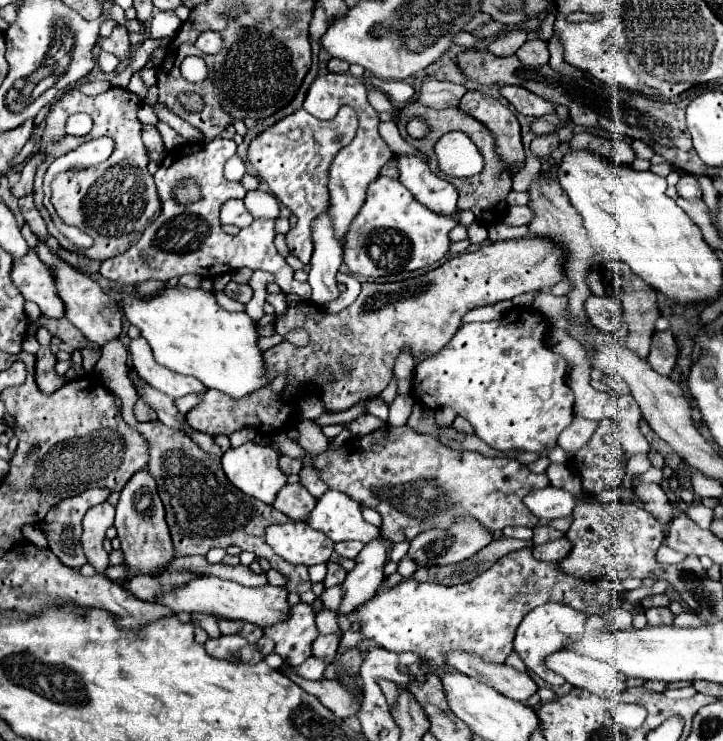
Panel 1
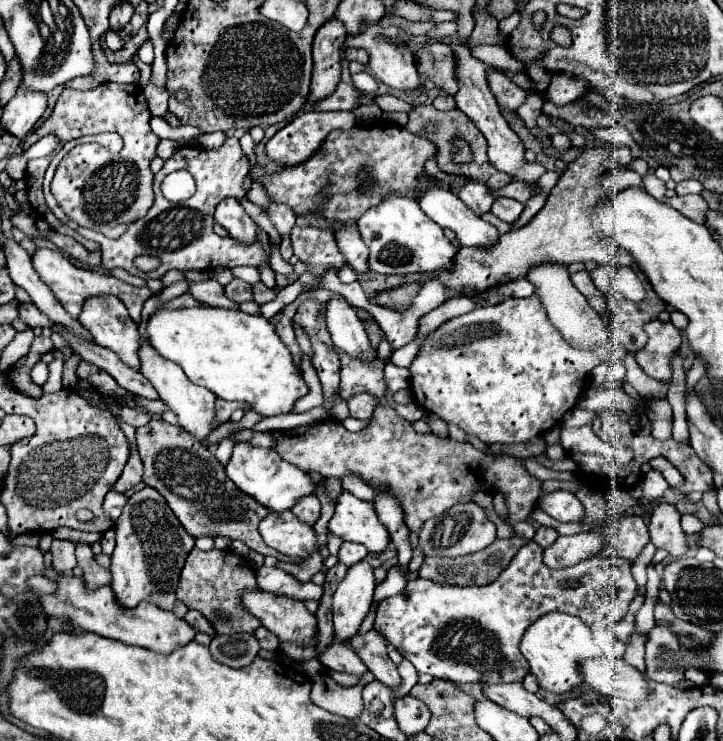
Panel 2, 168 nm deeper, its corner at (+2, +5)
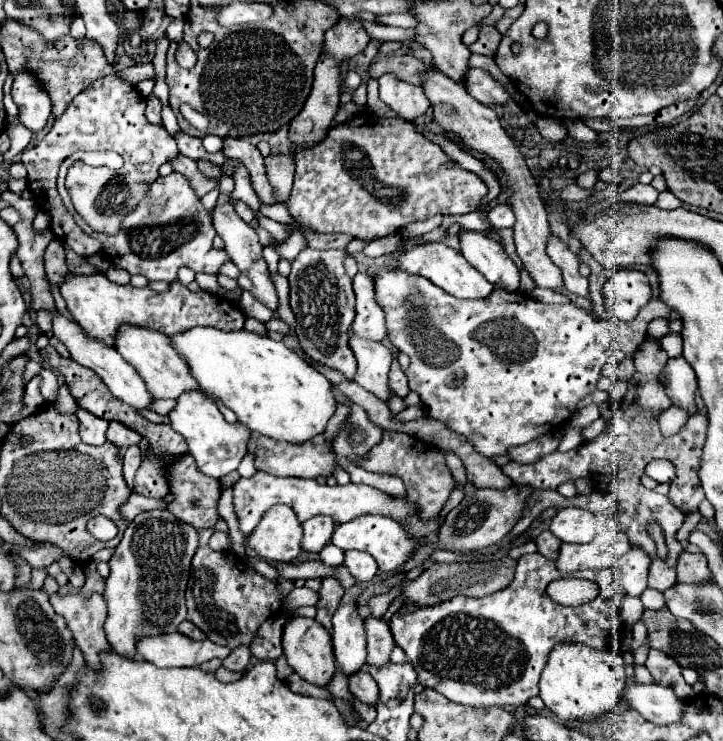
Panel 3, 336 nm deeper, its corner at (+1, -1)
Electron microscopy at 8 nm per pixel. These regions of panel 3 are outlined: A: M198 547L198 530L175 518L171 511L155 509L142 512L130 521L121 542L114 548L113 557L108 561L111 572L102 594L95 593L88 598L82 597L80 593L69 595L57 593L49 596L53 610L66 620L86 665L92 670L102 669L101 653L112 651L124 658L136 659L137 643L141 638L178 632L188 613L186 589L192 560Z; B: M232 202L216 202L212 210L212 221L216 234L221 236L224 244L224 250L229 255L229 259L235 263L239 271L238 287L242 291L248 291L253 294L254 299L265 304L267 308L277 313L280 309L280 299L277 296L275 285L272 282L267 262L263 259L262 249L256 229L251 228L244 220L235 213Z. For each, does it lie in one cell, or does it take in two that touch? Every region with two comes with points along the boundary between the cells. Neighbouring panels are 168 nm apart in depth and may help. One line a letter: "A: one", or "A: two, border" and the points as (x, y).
A: two, border (102, 594), (107, 608), (103, 628), (106, 640), (112, 650)
B: one

